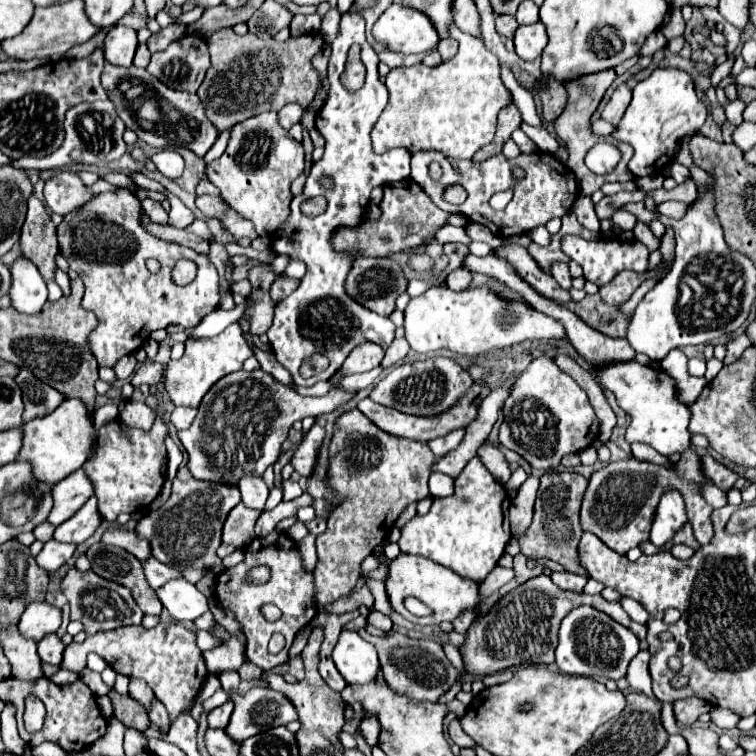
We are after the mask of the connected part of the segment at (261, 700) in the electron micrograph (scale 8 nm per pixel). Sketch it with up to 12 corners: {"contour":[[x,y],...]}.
{"contour":[[278,691],[236,695],[226,733],[240,743],[298,719]]}

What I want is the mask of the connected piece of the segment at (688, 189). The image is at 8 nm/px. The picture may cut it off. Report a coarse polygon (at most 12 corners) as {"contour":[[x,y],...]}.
{"contour":[[693,180],[673,190],[662,187],[661,201],[676,200],[689,205],[696,199]]}

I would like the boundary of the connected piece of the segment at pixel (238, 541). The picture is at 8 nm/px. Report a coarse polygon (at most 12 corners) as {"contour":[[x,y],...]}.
{"contour":[[236,505],[222,533],[222,543],[246,547],[260,511]]}

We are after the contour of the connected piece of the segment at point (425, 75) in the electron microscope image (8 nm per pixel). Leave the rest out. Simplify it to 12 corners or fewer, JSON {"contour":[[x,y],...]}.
{"contour":[[455,23],[436,67],[388,73],[370,135],[472,159],[510,103],[498,59]]}

